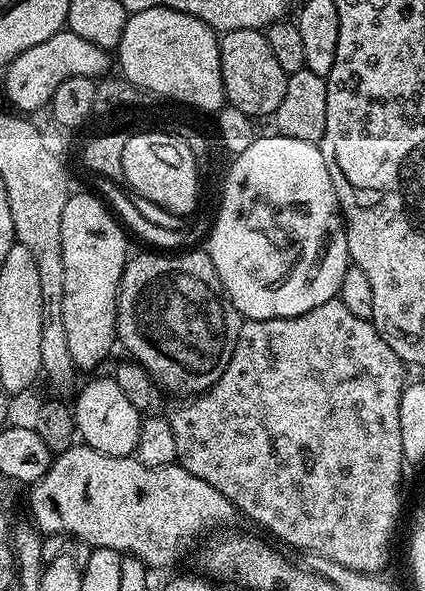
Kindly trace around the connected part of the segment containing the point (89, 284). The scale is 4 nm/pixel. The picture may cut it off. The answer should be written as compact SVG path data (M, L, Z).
M71 192L60 219L60 243L64 251L64 332L68 334L68 351L72 351L72 359L79 370L96 368L109 355L110 348L116 345L118 292L128 260L126 237L127 230L101 196Z

